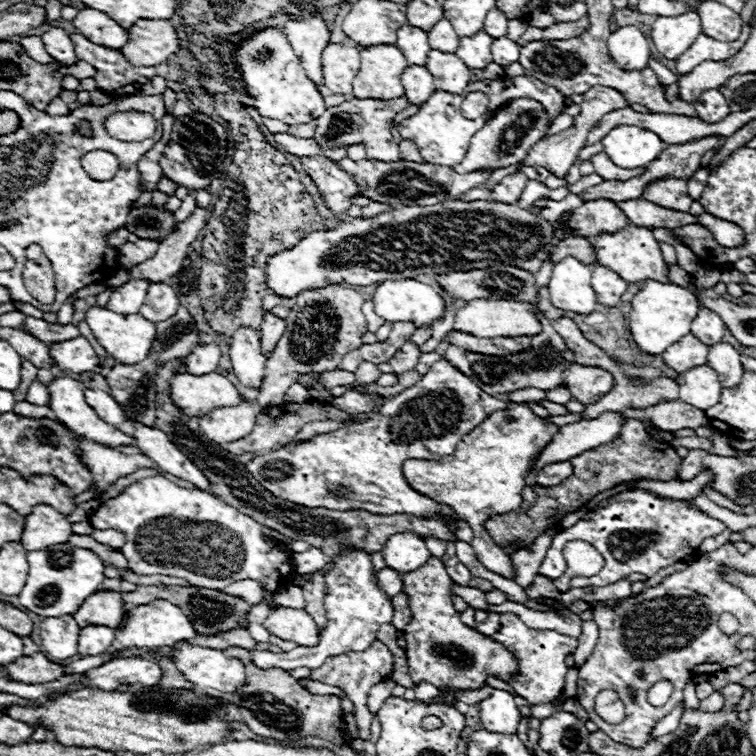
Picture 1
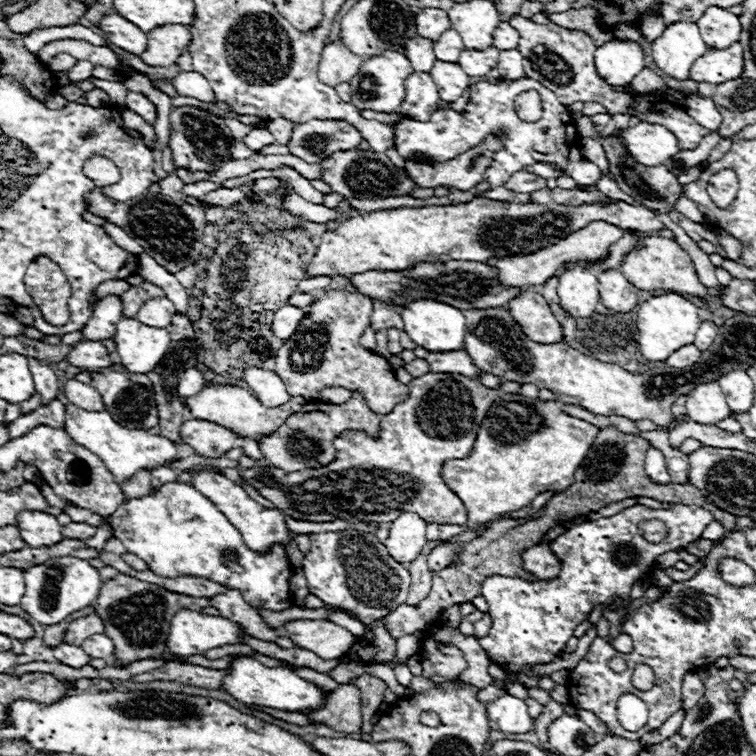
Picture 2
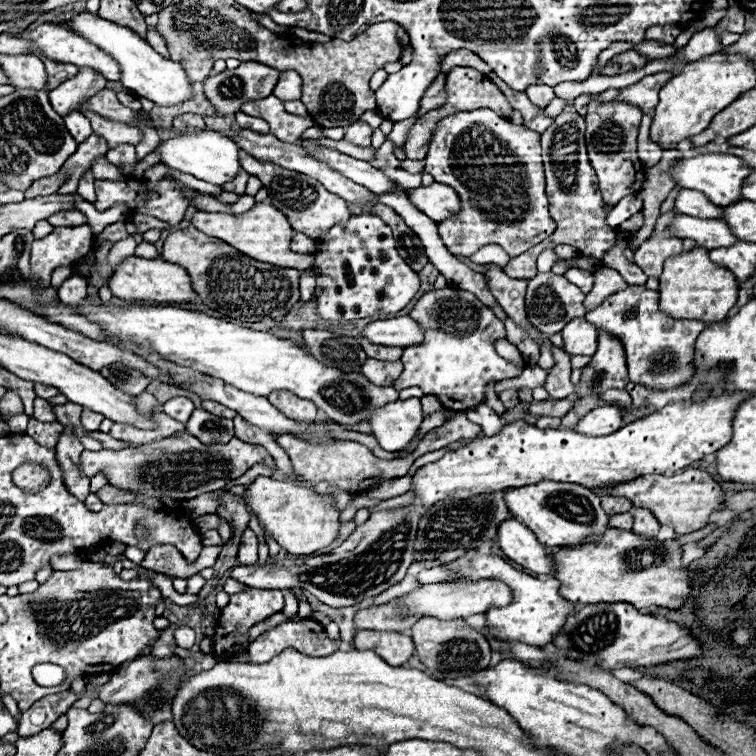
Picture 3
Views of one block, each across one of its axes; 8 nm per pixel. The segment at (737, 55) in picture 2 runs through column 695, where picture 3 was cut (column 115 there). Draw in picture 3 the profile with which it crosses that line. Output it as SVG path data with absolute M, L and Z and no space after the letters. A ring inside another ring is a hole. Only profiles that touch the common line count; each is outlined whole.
M40 24L38 28L22 30L20 36L30 40L48 60L74 64L78 68L94 68L106 80L118 80L118 66L98 46L72 34L68 26Z

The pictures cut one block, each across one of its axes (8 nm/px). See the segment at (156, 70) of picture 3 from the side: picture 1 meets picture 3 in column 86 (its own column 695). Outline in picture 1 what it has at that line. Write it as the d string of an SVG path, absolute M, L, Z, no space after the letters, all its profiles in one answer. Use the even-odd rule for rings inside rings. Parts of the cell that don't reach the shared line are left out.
M686 12L680 16L658 16L650 38L662 56L676 60L692 46L700 34L700 16L696 12Z

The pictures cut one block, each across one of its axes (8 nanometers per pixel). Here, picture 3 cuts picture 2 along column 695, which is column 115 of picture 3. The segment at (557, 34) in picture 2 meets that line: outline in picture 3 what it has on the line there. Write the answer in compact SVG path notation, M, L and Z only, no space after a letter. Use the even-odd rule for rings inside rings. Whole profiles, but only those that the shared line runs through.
M84 110L82 114L92 122L94 134L104 138L110 148L116 148L118 144L132 144L132 146L136 146L142 140L142 132L136 126L104 118L104 116L100 116L100 114L92 112L92 110Z

